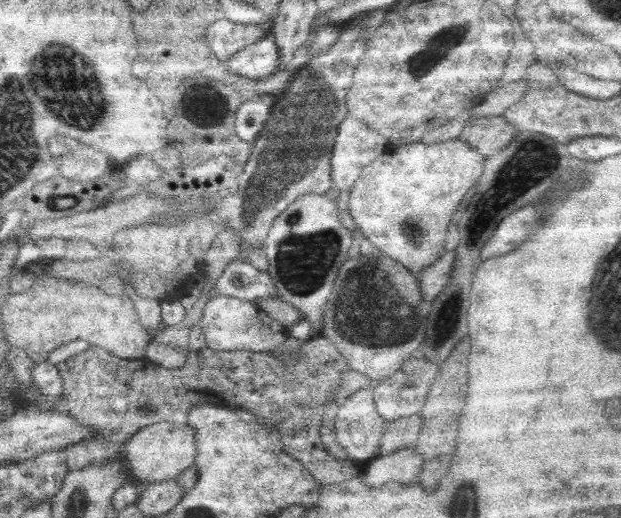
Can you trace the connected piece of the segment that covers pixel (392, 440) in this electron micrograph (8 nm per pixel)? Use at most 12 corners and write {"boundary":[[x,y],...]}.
{"boundary":[[420,416],[390,422],[378,454],[412,448],[422,428]]}

